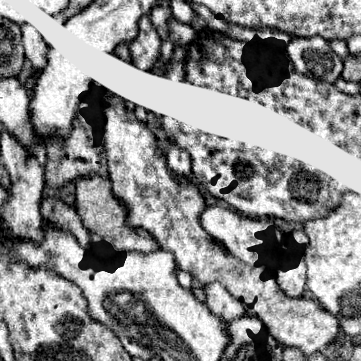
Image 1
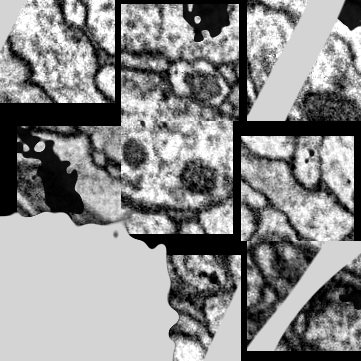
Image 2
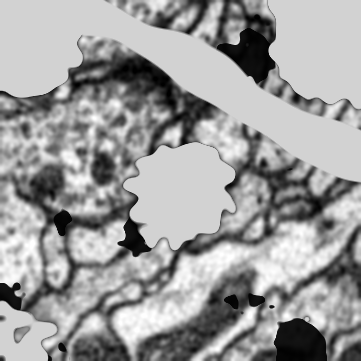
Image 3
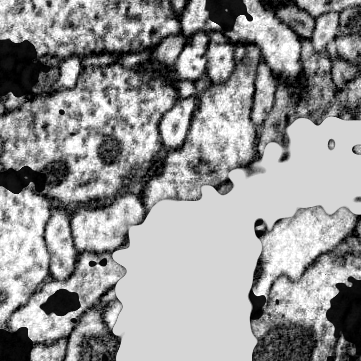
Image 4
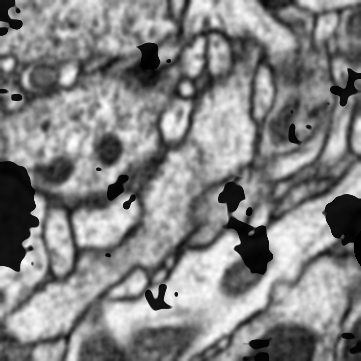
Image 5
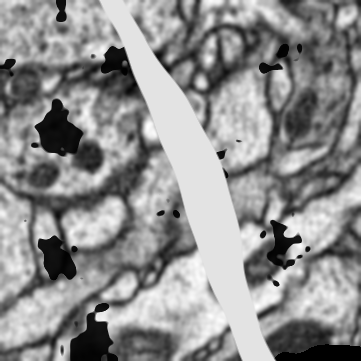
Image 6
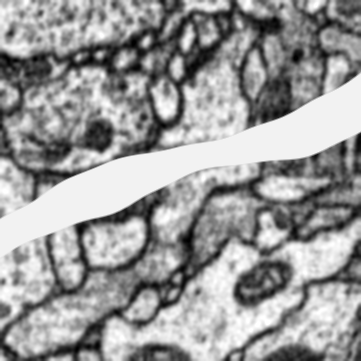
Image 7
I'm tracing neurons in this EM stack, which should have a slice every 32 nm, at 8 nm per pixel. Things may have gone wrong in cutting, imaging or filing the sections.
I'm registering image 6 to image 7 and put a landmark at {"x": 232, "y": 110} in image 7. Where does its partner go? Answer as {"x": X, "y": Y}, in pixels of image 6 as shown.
{"x": 256, "y": 117}

